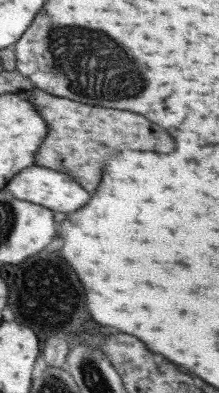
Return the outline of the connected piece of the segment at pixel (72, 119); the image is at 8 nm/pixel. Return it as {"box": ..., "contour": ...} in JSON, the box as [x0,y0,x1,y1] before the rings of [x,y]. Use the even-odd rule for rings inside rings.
{"box":[28,88,174,192],"contour":[[[30,88],[28,100],[36,106],[38,114],[48,124],[48,136],[42,142],[42,148],[38,150],[34,162],[36,166],[52,168],[56,172],[64,172],[86,190],[94,192],[100,180],[102,164],[108,156],[114,156],[120,150],[150,150],[150,152],[172,152],[174,142],[168,132],[162,128],[156,128],[156,124],[144,120],[142,116],[136,116],[132,112],[120,112],[112,108],[98,108],[98,106],[86,106],[76,104],[66,98],[56,98],[50,94],[44,94],[40,90]]]}

